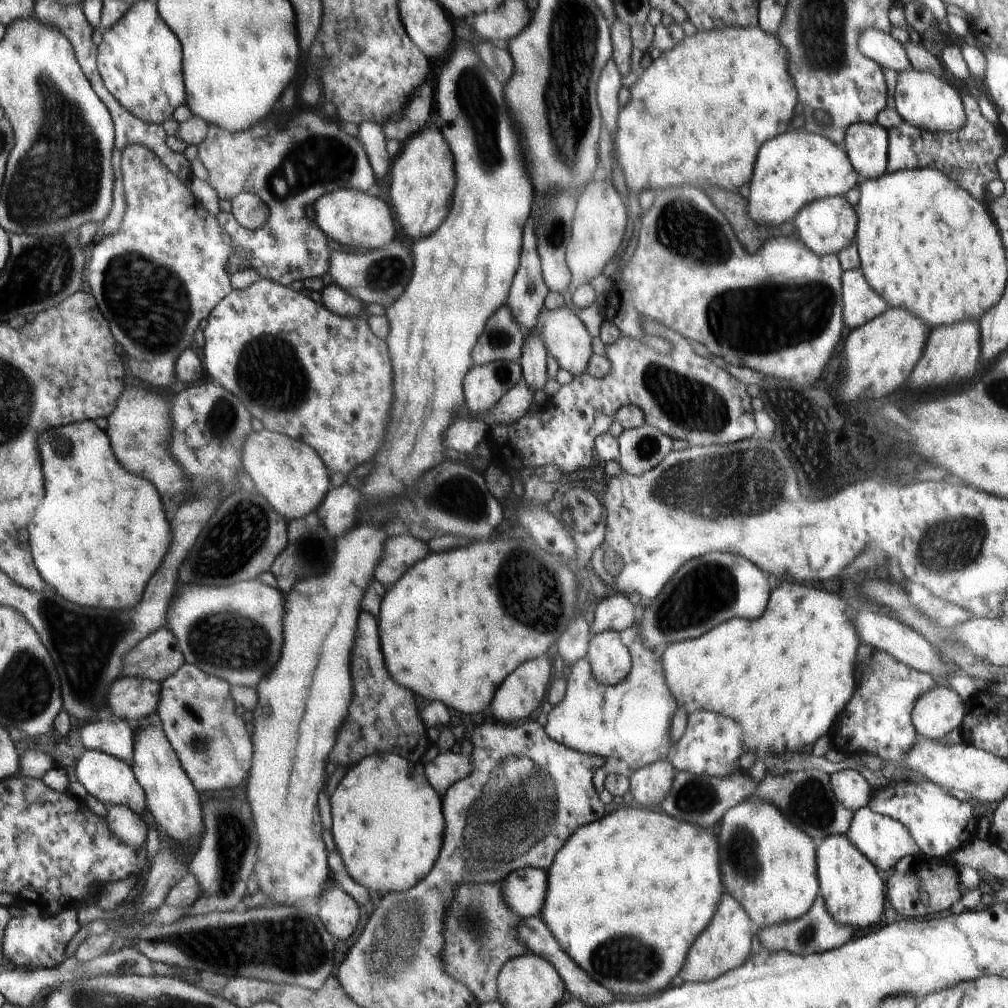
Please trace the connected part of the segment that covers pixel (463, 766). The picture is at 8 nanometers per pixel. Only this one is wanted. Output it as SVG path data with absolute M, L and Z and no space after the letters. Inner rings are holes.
M449 751L439 753L434 760L424 766L424 770L428 772L428 780L432 780L436 788L440 788L440 796L444 796L446 788L466 778L473 768L470 756Z

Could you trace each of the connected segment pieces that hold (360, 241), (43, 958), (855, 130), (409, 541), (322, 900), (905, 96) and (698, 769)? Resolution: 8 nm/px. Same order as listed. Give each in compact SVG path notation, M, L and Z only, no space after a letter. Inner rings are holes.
M346 187L337 191L331 190L317 200L314 212L316 224L324 234L340 244L345 243L346 246L374 250L386 246L396 234L388 204L356 189Z
M20 901L26 911L20 918L13 918L8 925L3 944L5 964L7 968L20 968L35 971L36 968L56 968L68 958L68 946L82 930L78 920L78 907L62 911L60 916L49 920L42 918L45 907Z
M877 122L852 123L847 128L844 150L860 174L861 181L874 180L887 173L890 162L889 134Z
M398 534L387 538L383 559L375 568L373 578L380 581L387 588L428 554L428 546L422 539L416 540L412 535Z
M335 886L319 897L317 915L328 928L332 936L346 940L358 928L358 906L356 900L344 889Z
M912 69L898 73L898 82L894 95L897 114L907 124L914 125L918 129L926 129L932 133L952 133L960 131L967 123L967 116L964 116L962 100L958 92L944 82L945 78L938 74L923 72Z
M694 711L687 716L685 733L675 744L670 761L676 772L727 778L738 771L735 768L736 761L746 750L747 746L743 744L742 729L738 722L720 713Z

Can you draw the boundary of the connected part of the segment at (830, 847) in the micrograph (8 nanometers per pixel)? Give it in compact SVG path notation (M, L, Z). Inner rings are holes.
M828 835L819 846L820 894L824 896L830 914L854 928L872 928L882 921L887 890L874 865L844 835Z

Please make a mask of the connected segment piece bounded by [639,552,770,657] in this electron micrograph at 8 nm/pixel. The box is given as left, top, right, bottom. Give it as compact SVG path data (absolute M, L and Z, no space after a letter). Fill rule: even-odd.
M712 552L708 556L688 560L688 564L684 564L684 568L676 572L676 580L672 580L672 584L664 588L660 600L654 600L644 608L644 616L639 620L639 634L643 644L651 649L656 657L661 657L667 646L674 641L698 638L727 620L734 618L758 620L768 606L768 596L770 596L770 584L758 565L752 564L747 557L740 555Z

